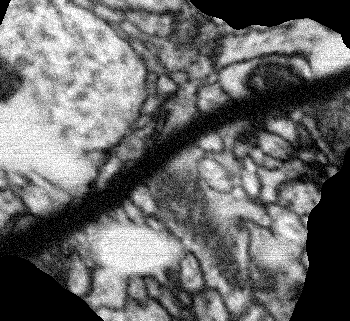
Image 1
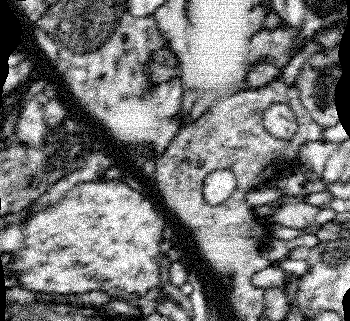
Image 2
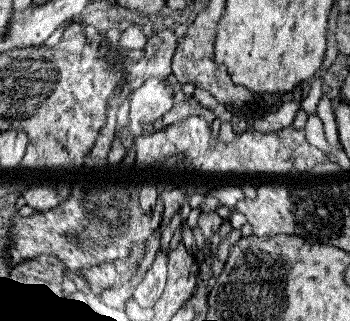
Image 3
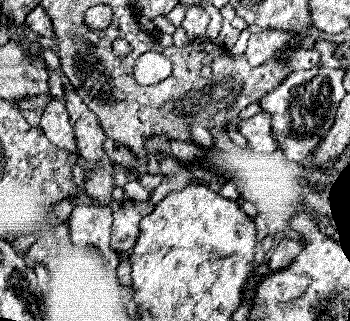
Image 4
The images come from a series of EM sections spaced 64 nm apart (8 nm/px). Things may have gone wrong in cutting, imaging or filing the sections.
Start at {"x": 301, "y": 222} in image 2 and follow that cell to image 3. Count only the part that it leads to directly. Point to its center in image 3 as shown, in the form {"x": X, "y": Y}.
{"x": 209, "y": 224}

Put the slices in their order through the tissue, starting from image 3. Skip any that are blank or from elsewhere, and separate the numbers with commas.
3, 1, 4, 2

